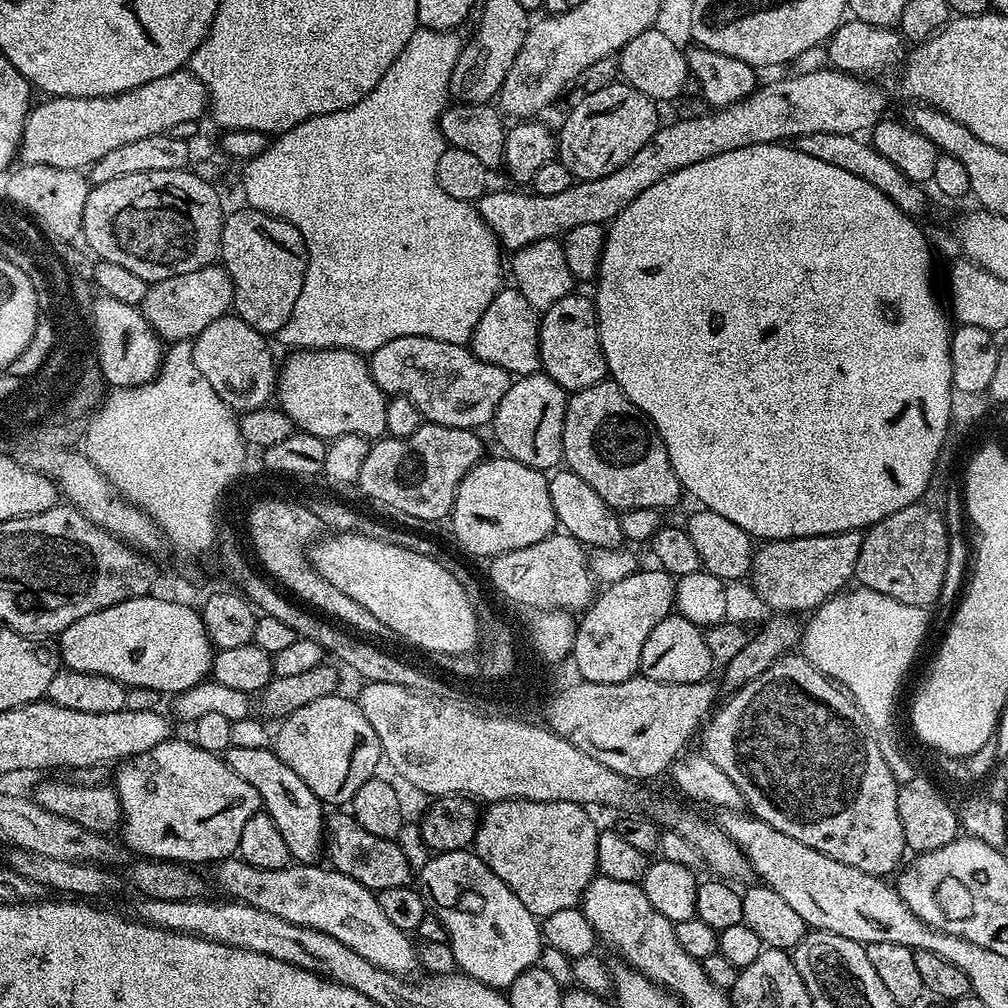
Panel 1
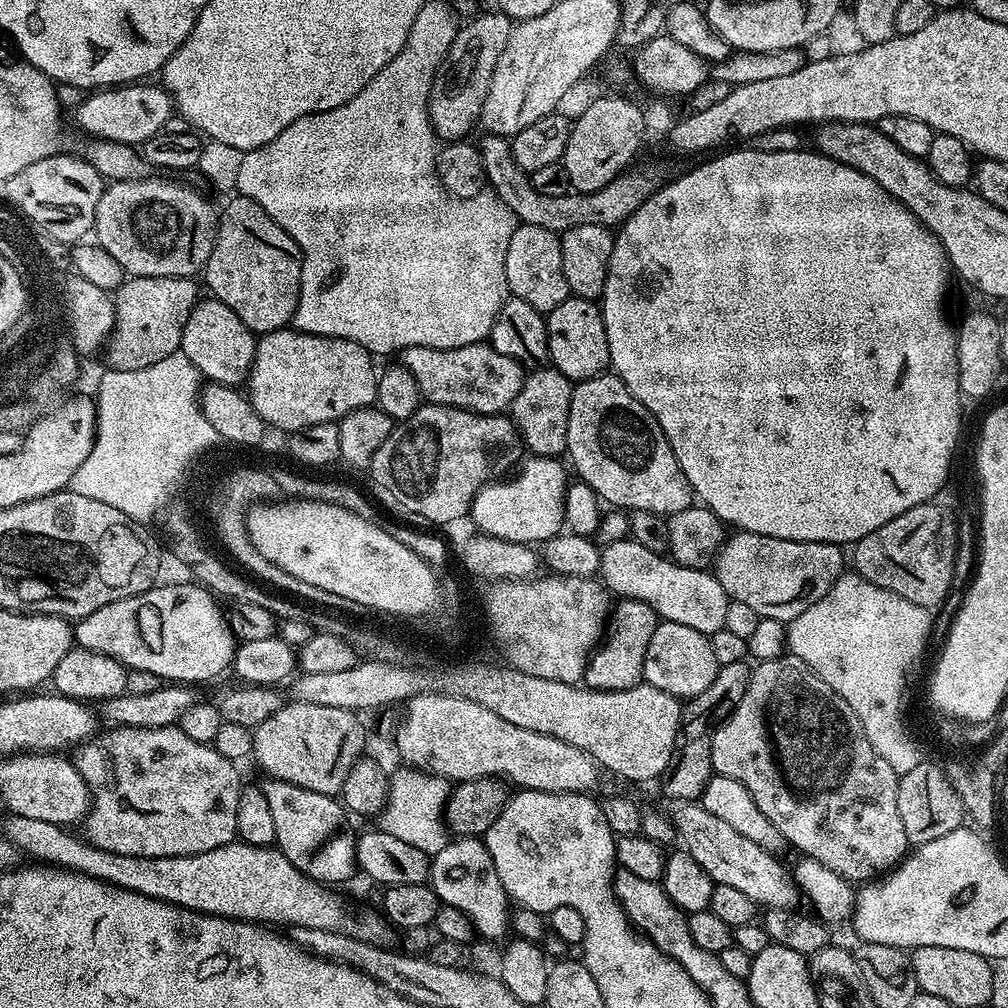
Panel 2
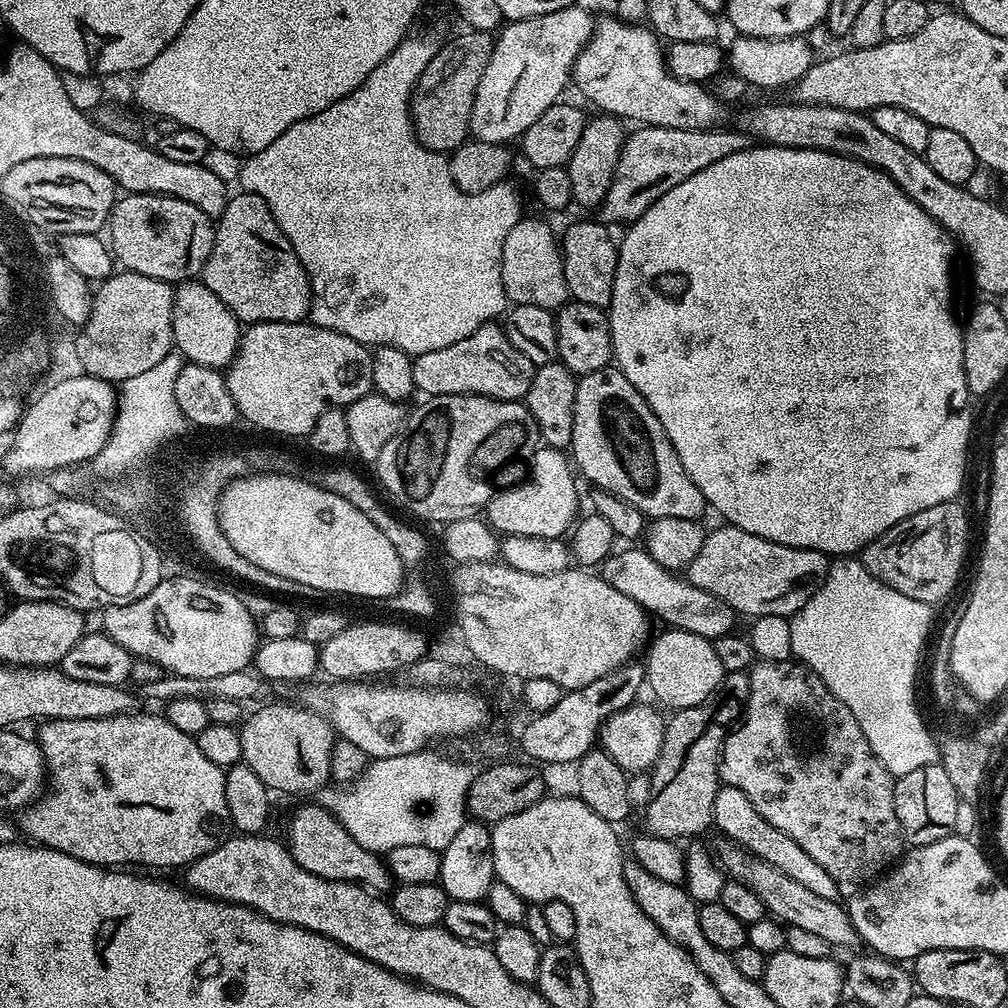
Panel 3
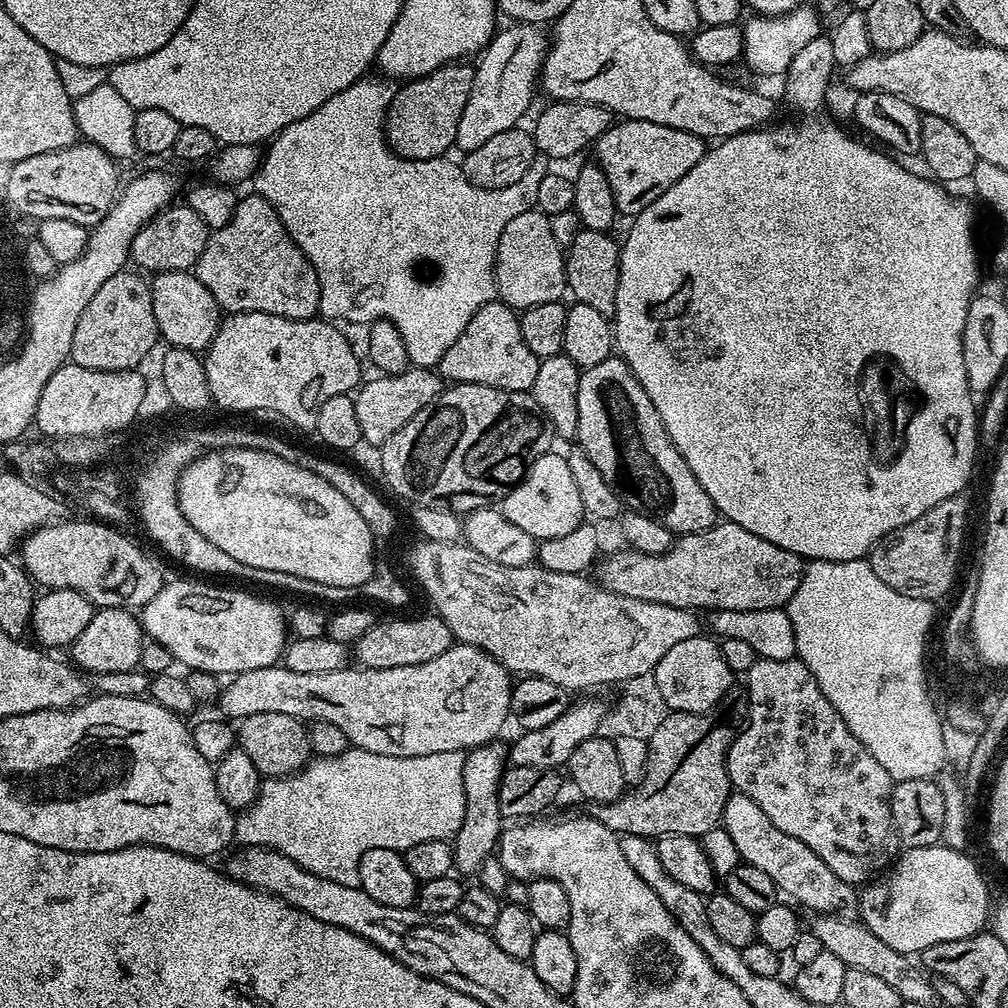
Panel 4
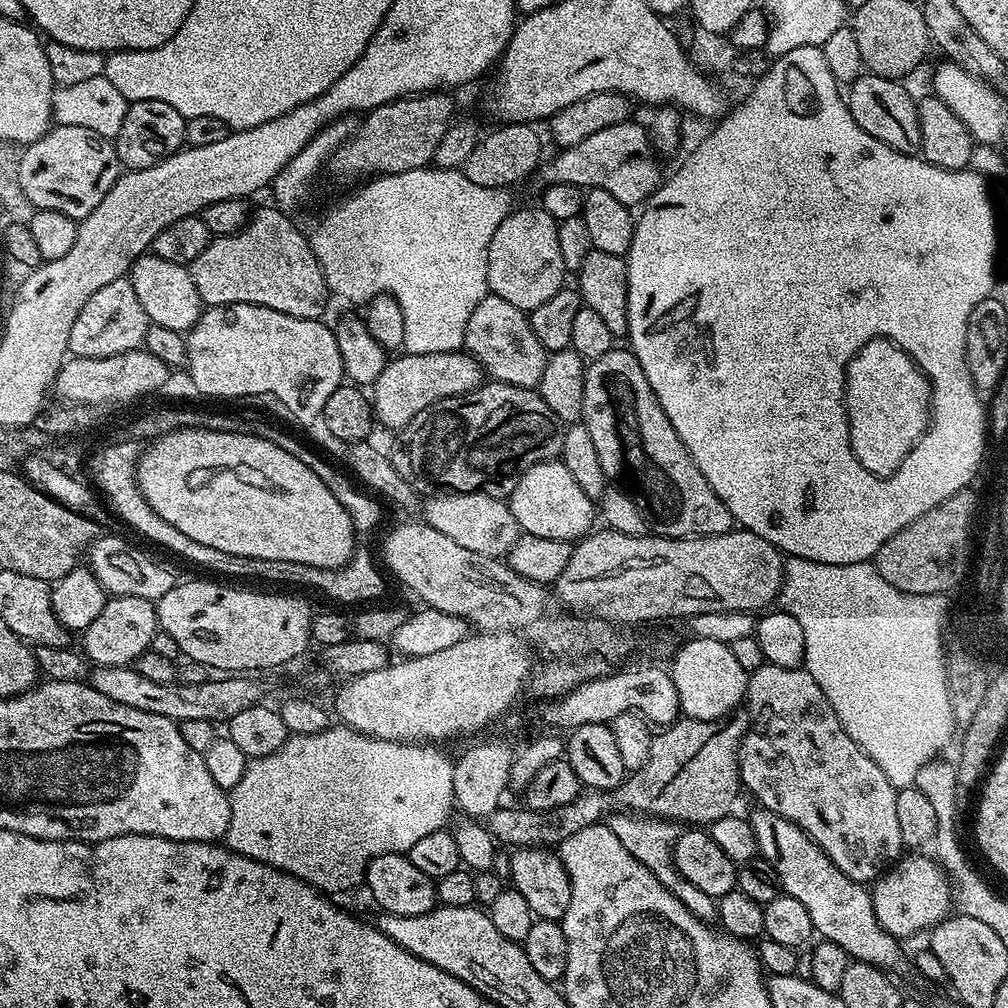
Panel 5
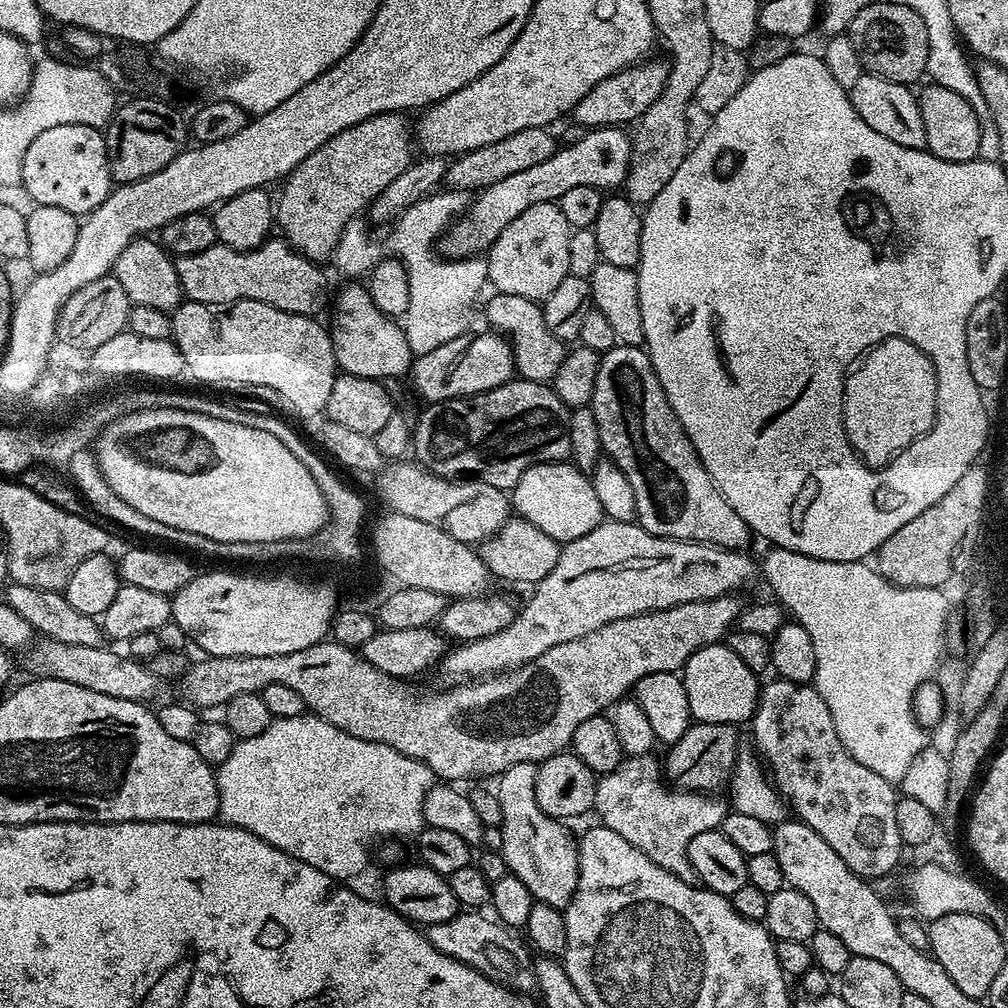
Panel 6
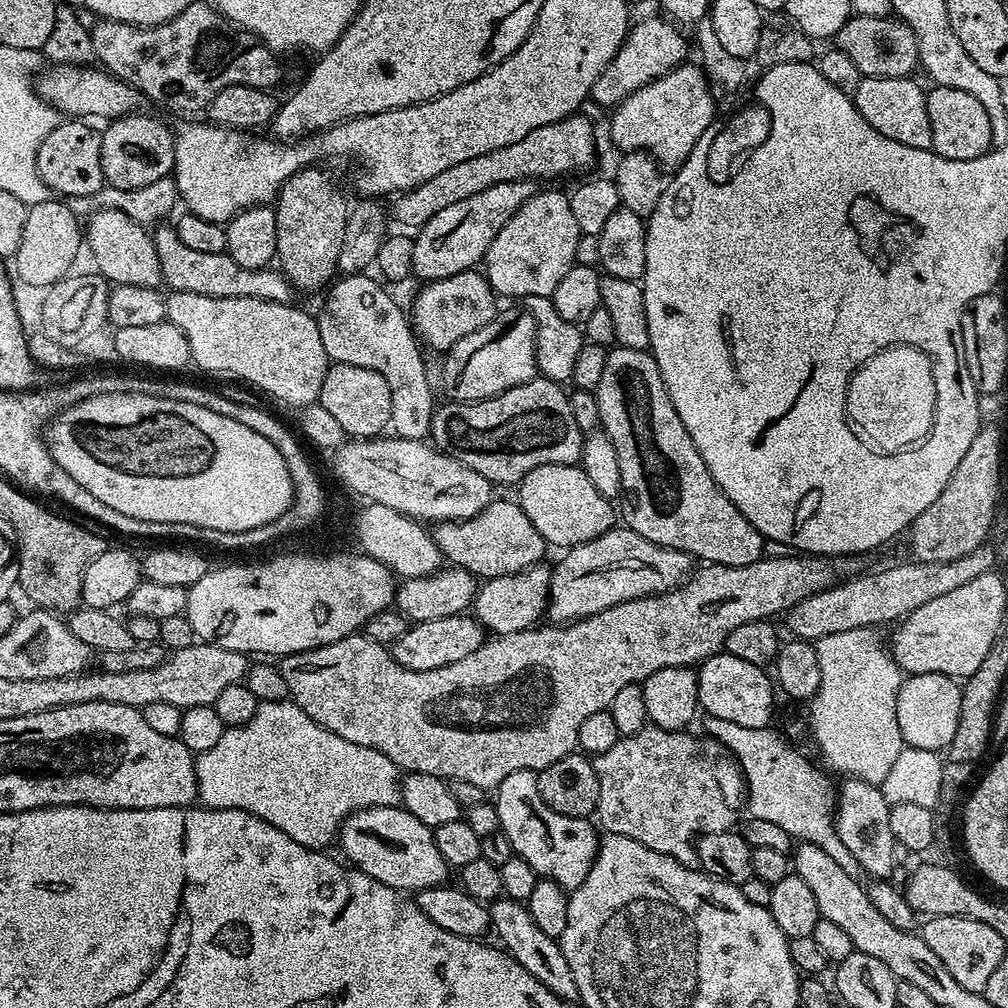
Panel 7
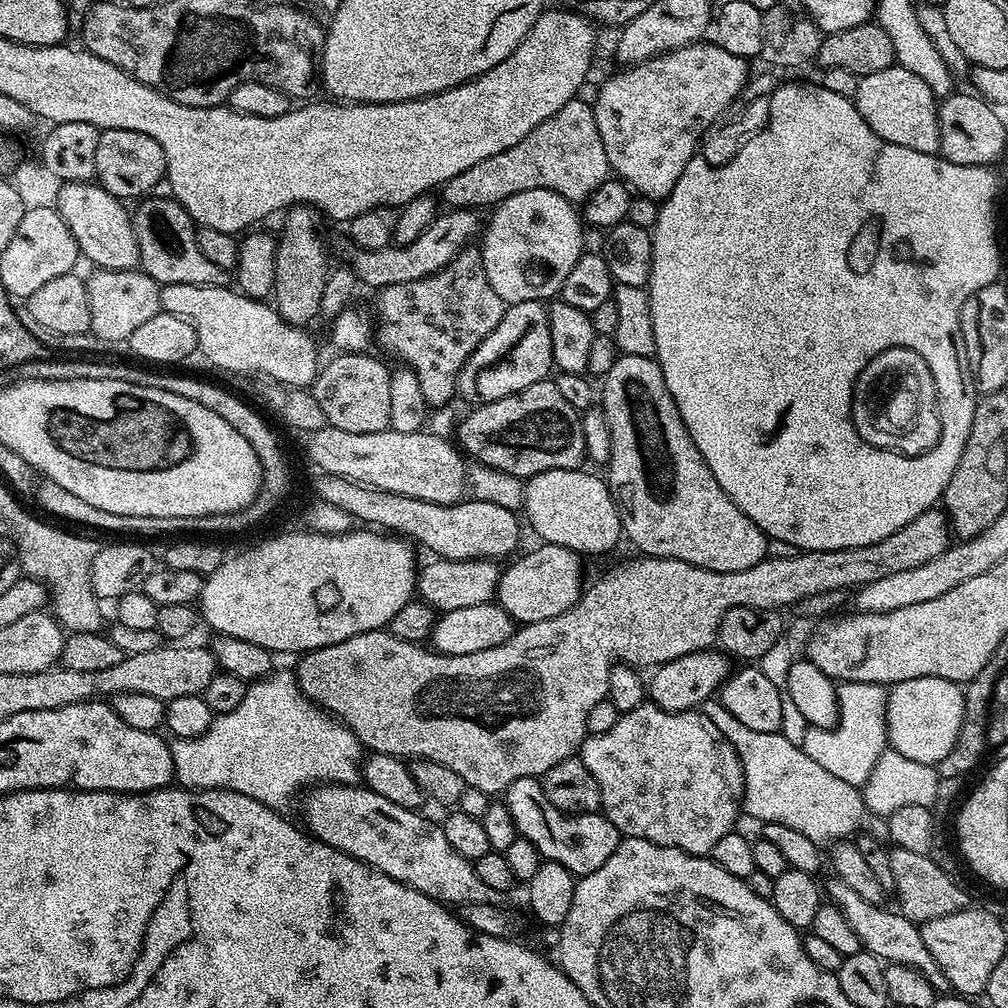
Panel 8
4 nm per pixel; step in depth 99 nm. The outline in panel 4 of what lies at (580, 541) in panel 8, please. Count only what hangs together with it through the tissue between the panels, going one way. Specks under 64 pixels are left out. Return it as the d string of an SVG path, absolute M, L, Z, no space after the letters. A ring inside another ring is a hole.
M553 450L542 454L528 467L527 474L519 484L509 488L502 498L502 511L505 518L514 522L514 526L526 530L537 542L550 538L562 538L562 534L570 534L585 519L582 498L578 498L578 490L574 486L574 478L570 475L567 455Z

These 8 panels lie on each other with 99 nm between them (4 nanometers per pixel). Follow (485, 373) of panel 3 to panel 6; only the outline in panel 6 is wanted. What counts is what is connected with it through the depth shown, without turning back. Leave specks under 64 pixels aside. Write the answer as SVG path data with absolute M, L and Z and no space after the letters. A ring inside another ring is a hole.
M496 292L488 300L484 316L488 319L487 327L511 343L512 357L516 363L515 371L519 379L533 380L539 384L552 381L554 374L558 374L558 366L562 366L566 344L565 341L554 338L554 334L550 334L546 327L543 307L537 301L518 298L518 294Z

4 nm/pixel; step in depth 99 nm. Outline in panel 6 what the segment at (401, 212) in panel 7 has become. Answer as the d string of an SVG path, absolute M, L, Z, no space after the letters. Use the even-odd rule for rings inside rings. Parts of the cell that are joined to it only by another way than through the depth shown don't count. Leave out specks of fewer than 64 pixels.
M527 128L518 134L510 134L510 138L502 138L502 142L490 142L490 146L462 153L448 165L447 187L472 194L489 188L494 182L502 182L502 178L507 178L510 174L518 174L530 166L538 166L540 160L550 158L550 154L554 154L558 147L558 141L550 133L548 128Z

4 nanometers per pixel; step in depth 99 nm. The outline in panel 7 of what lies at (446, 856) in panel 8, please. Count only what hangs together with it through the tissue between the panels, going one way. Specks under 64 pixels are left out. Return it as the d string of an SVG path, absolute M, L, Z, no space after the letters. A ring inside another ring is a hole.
M374 806L358 810L344 819L338 845L344 851L343 859L370 878L398 892L415 894L449 879L448 863L442 854L438 854L438 846L432 834L433 829L428 828L426 822L418 822L418 818L414 818L414 814L410 814L403 806ZM507 898L493 900L488 908L488 919L491 931L496 931L497 938L501 940L499 943L518 962L518 966L522 966L522 970L534 974L534 978L538 978L538 982L542 982L542 986L546 986L558 998L579 1001L578 986L574 982L574 974L570 974L570 962L566 962L566 954L562 954L559 939L545 934L534 923L534 918L530 918L528 913L527 903Z

